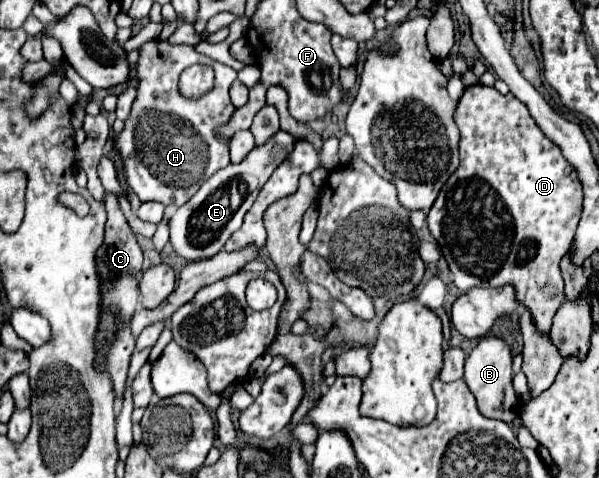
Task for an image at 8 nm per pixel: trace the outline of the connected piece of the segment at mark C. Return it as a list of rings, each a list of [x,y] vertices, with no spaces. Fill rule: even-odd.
[[[105,193],[103,205],[107,209],[107,225],[105,225],[105,241],[99,247],[97,255],[97,265],[99,265],[99,275],[103,279],[103,313],[101,313],[101,323],[99,331],[95,337],[97,349],[99,349],[99,359],[97,365],[107,369],[111,373],[115,393],[117,397],[123,395],[125,389],[125,379],[127,379],[127,369],[129,369],[129,359],[135,349],[135,339],[129,329],[131,313],[139,305],[139,293],[137,293],[137,275],[143,265],[143,253],[137,243],[137,237],[133,235],[119,201],[113,193]]]

